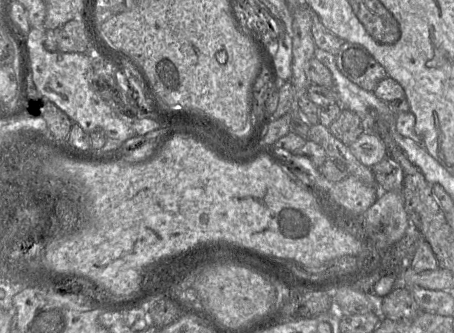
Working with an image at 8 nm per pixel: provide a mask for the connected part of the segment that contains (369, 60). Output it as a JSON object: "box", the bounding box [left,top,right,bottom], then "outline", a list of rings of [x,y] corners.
{"box":[336,42,388,92],"outline":[[[343,42],[336,54],[336,64],[343,75],[367,91],[374,92],[377,84],[388,76],[385,68],[360,44]]]}

